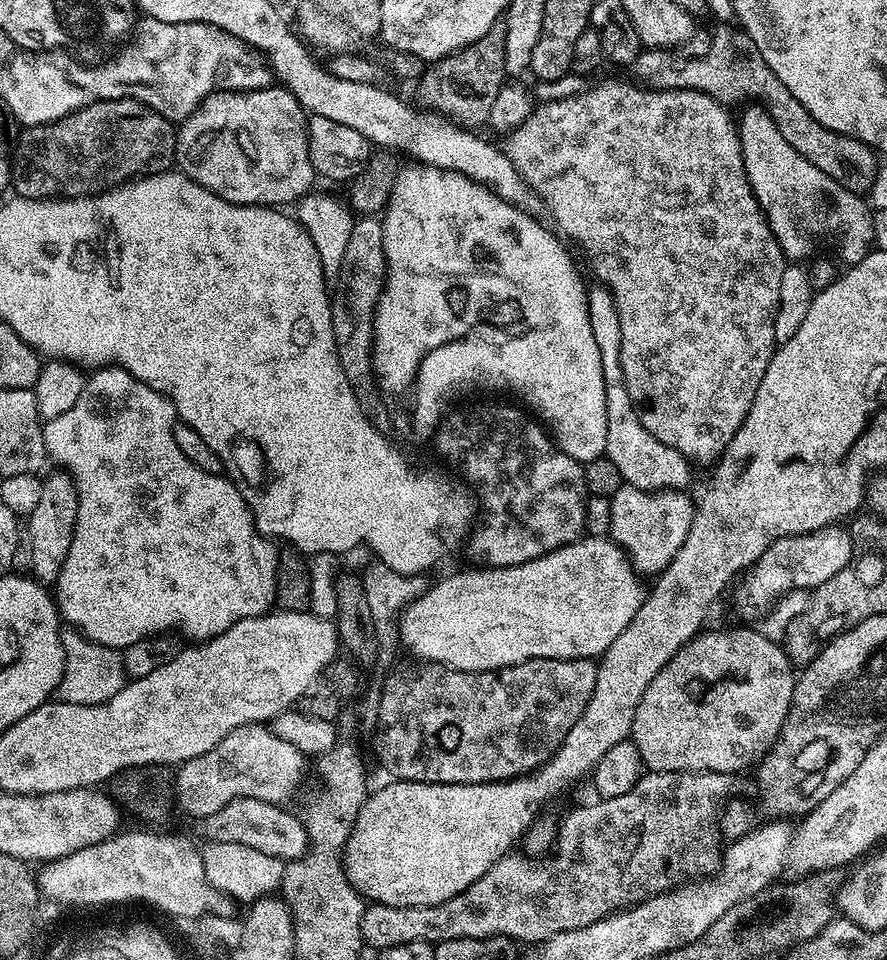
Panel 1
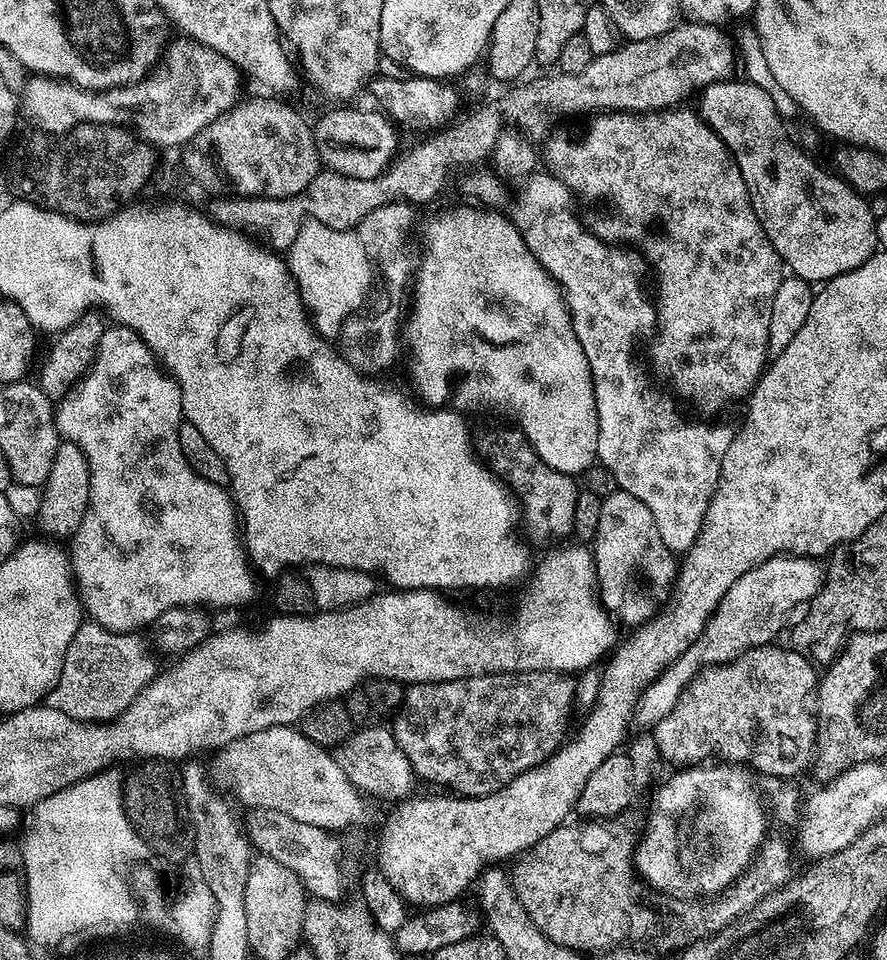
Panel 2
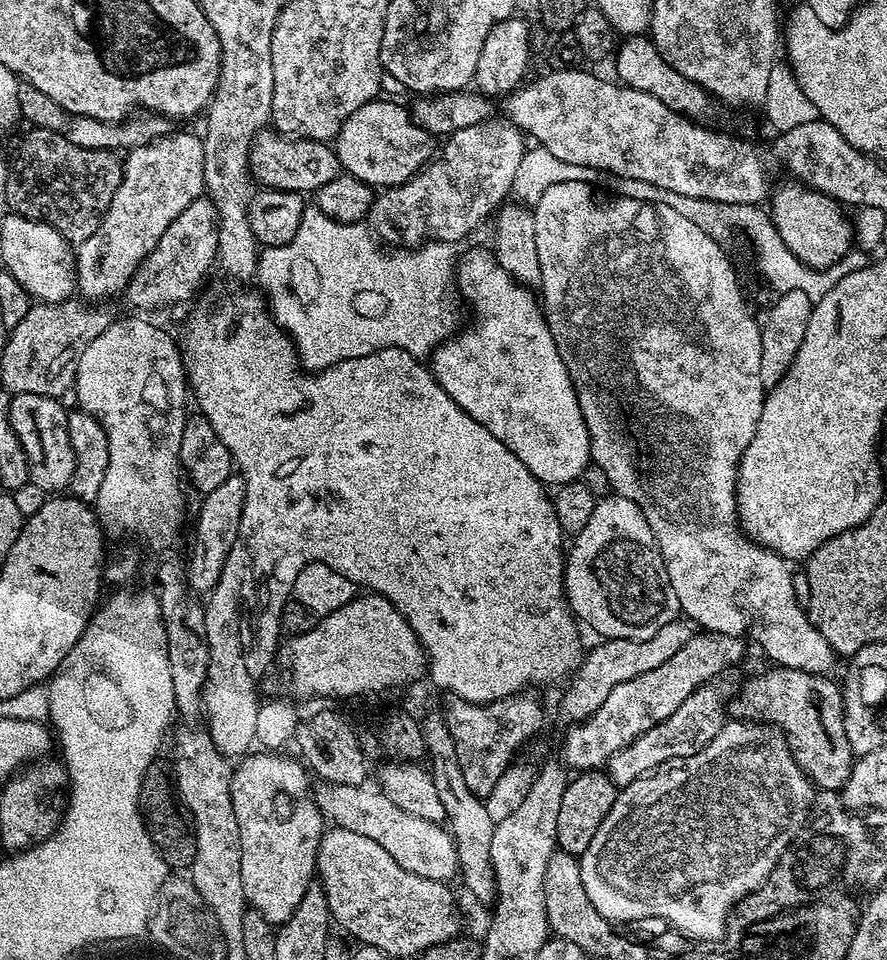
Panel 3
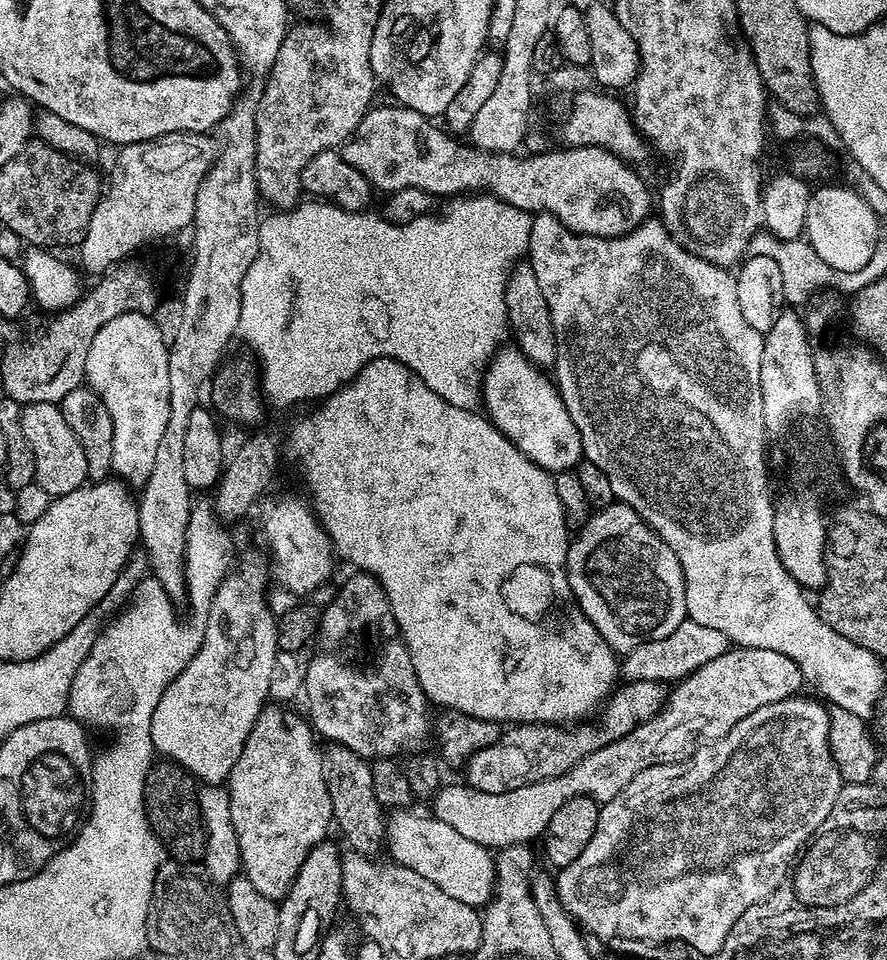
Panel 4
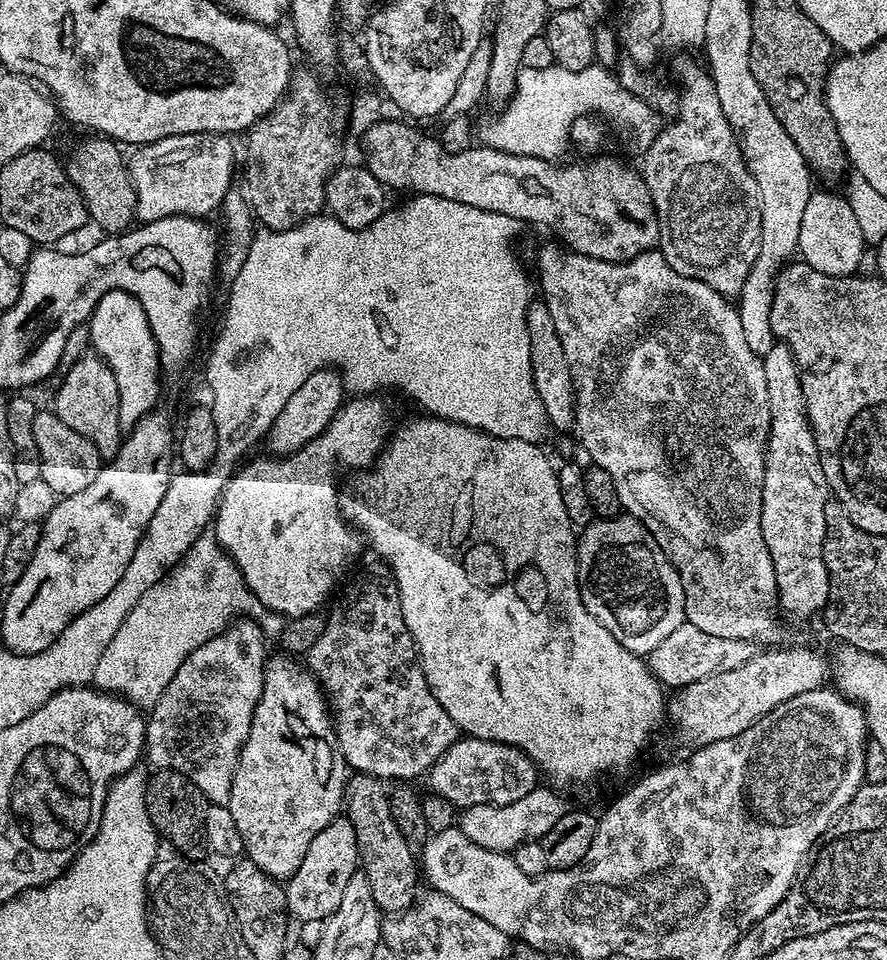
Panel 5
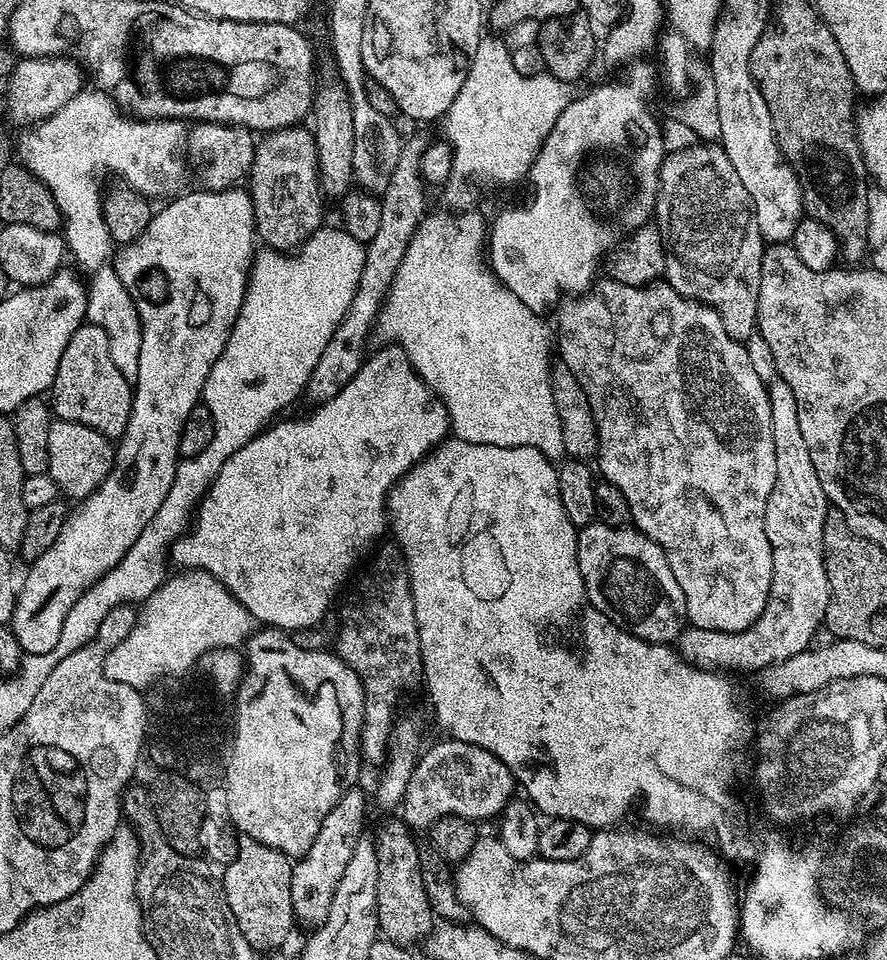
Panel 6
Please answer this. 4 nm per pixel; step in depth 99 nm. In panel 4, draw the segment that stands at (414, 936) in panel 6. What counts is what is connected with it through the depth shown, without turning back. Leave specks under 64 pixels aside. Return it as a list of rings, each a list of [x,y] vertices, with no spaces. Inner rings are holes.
[[[334,744],[329,748],[326,752],[326,774],[333,821],[346,838],[351,851],[375,857],[376,851],[385,847],[387,825],[383,807],[375,798],[371,763],[344,746]]]

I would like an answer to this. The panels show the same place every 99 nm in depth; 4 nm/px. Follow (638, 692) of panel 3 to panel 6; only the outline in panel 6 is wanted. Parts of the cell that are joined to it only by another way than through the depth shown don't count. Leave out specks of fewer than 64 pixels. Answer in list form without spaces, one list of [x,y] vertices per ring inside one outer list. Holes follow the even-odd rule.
[[[443,738],[433,748],[425,747],[402,801],[402,820],[408,828],[431,829],[440,816],[461,816],[473,822],[499,817],[513,799],[518,785],[512,771],[490,750],[474,746],[470,742]]]

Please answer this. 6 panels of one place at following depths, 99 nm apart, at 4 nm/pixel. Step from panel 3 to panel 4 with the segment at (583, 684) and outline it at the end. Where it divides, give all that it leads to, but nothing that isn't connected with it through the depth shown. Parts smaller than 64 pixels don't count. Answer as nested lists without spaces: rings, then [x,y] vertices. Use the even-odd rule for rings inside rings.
[[[685,618],[678,626],[678,630],[674,630],[674,634],[666,634],[666,638],[643,643],[627,653],[620,670],[623,679],[629,683],[634,681],[669,682],[668,680],[679,682],[694,670],[706,666],[706,662],[727,652],[729,647],[730,642],[726,634],[710,630],[710,626],[698,626],[698,622]]]

